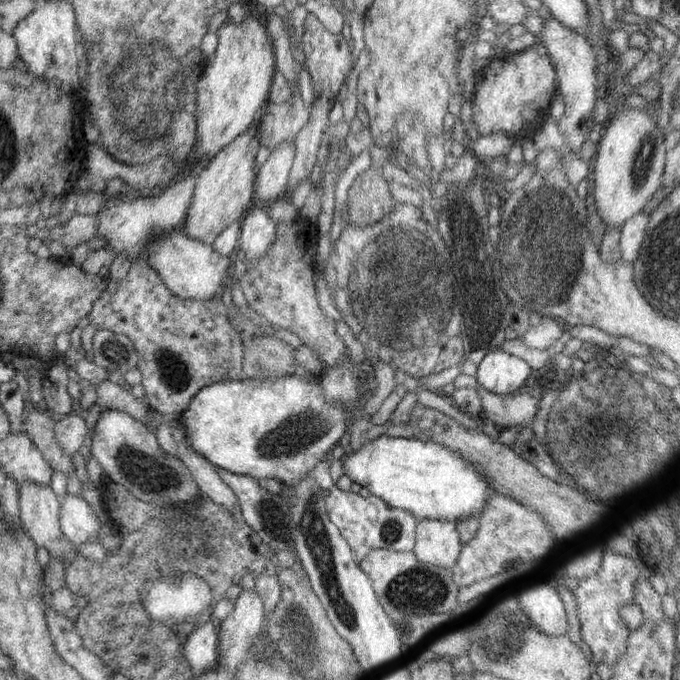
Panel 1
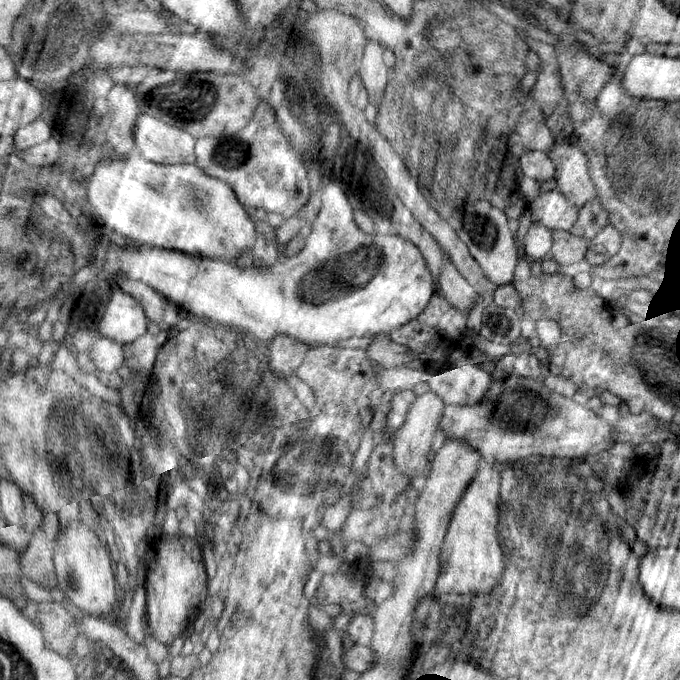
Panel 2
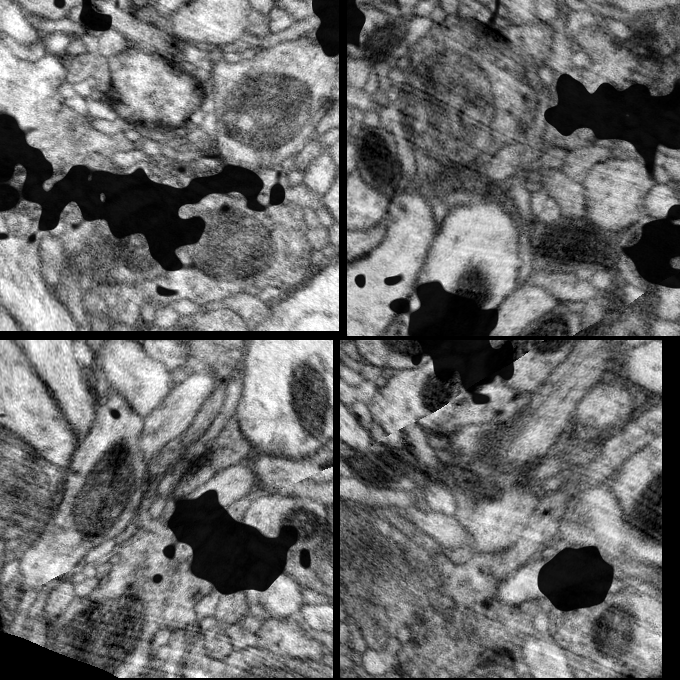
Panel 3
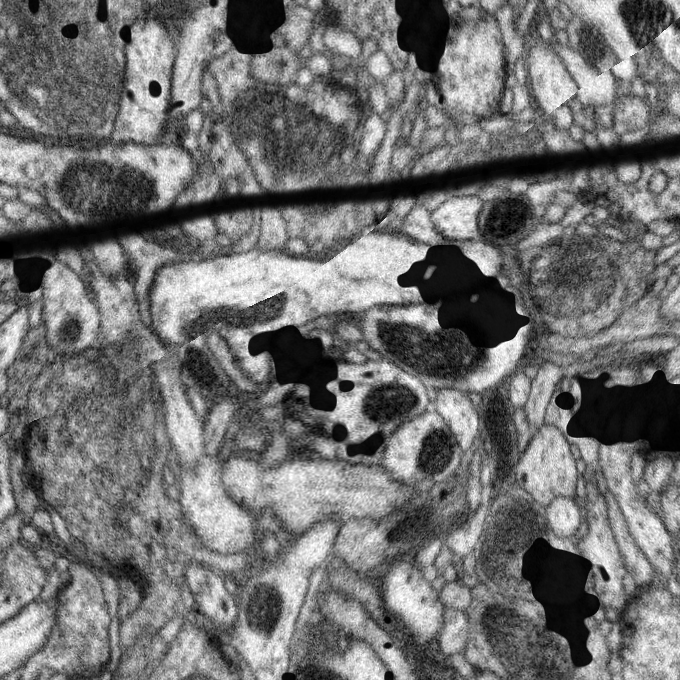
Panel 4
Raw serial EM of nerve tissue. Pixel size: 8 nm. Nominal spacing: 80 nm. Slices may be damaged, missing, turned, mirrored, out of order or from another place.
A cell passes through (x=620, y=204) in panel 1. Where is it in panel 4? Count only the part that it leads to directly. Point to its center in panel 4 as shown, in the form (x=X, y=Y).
(x=554, y=87)

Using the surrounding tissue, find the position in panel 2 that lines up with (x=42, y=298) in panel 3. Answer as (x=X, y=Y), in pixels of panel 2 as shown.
(x=417, y=536)

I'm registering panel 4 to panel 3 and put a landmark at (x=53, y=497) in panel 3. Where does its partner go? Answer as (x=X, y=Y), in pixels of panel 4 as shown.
(x=83, y=135)

